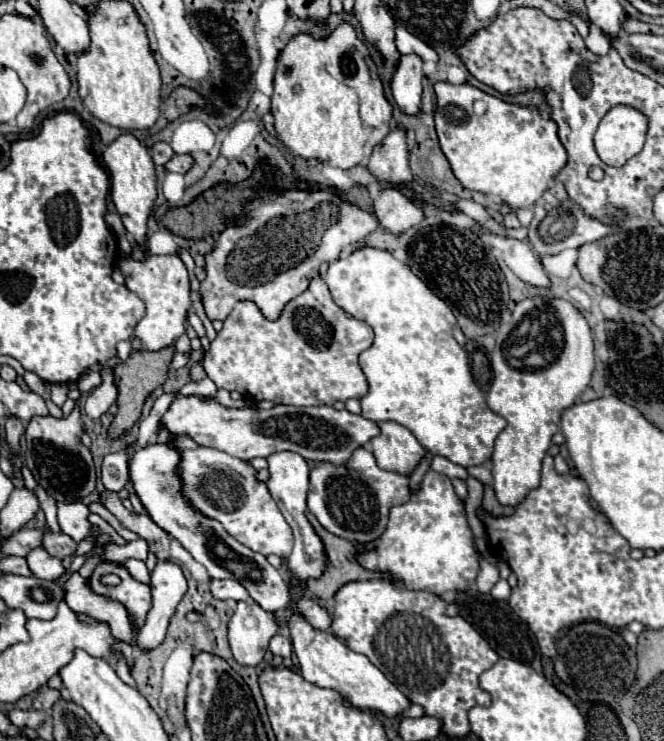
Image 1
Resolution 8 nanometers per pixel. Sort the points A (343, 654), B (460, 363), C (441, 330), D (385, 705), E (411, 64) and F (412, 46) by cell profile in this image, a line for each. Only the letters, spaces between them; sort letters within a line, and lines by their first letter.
A D
B C
E
F

